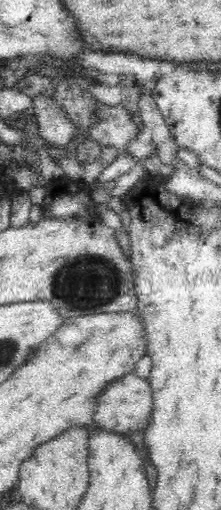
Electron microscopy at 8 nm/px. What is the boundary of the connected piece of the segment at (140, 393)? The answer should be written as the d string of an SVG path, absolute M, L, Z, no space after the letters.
M130 373L112 382L107 390L100 394L93 425L127 435L129 432L136 433L148 429L152 412L154 412L154 389L150 381L148 378L140 378L135 373Z

